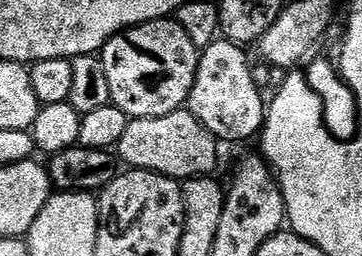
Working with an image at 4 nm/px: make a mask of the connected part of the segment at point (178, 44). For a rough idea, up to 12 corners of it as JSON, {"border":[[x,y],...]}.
{"border":[[175,18],[118,32],[102,58],[129,120],[187,104],[200,51]]}

